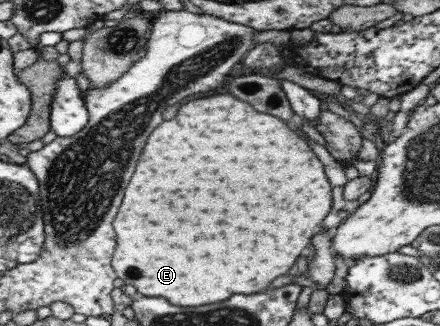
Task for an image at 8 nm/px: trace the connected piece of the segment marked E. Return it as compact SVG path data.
M228 94L190 100L184 106L180 106L180 110L172 120L160 122L142 148L136 170L124 190L124 198L118 208L118 214L112 220L112 228L116 232L116 250L110 261L112 270L124 284L134 286L137 295L162 296L172 306L202 306L202 304L222 302L232 294L254 294L266 288L276 276L288 272L288 268L300 256L302 248L310 242L314 228L322 222L322 218L330 210L330 200L332 200L330 192L332 190L328 186L324 168L318 162L318 158L310 152L308 144L300 140L292 130L288 130L286 124L282 124L278 118L270 114L260 114L252 110L246 102L240 102Z

